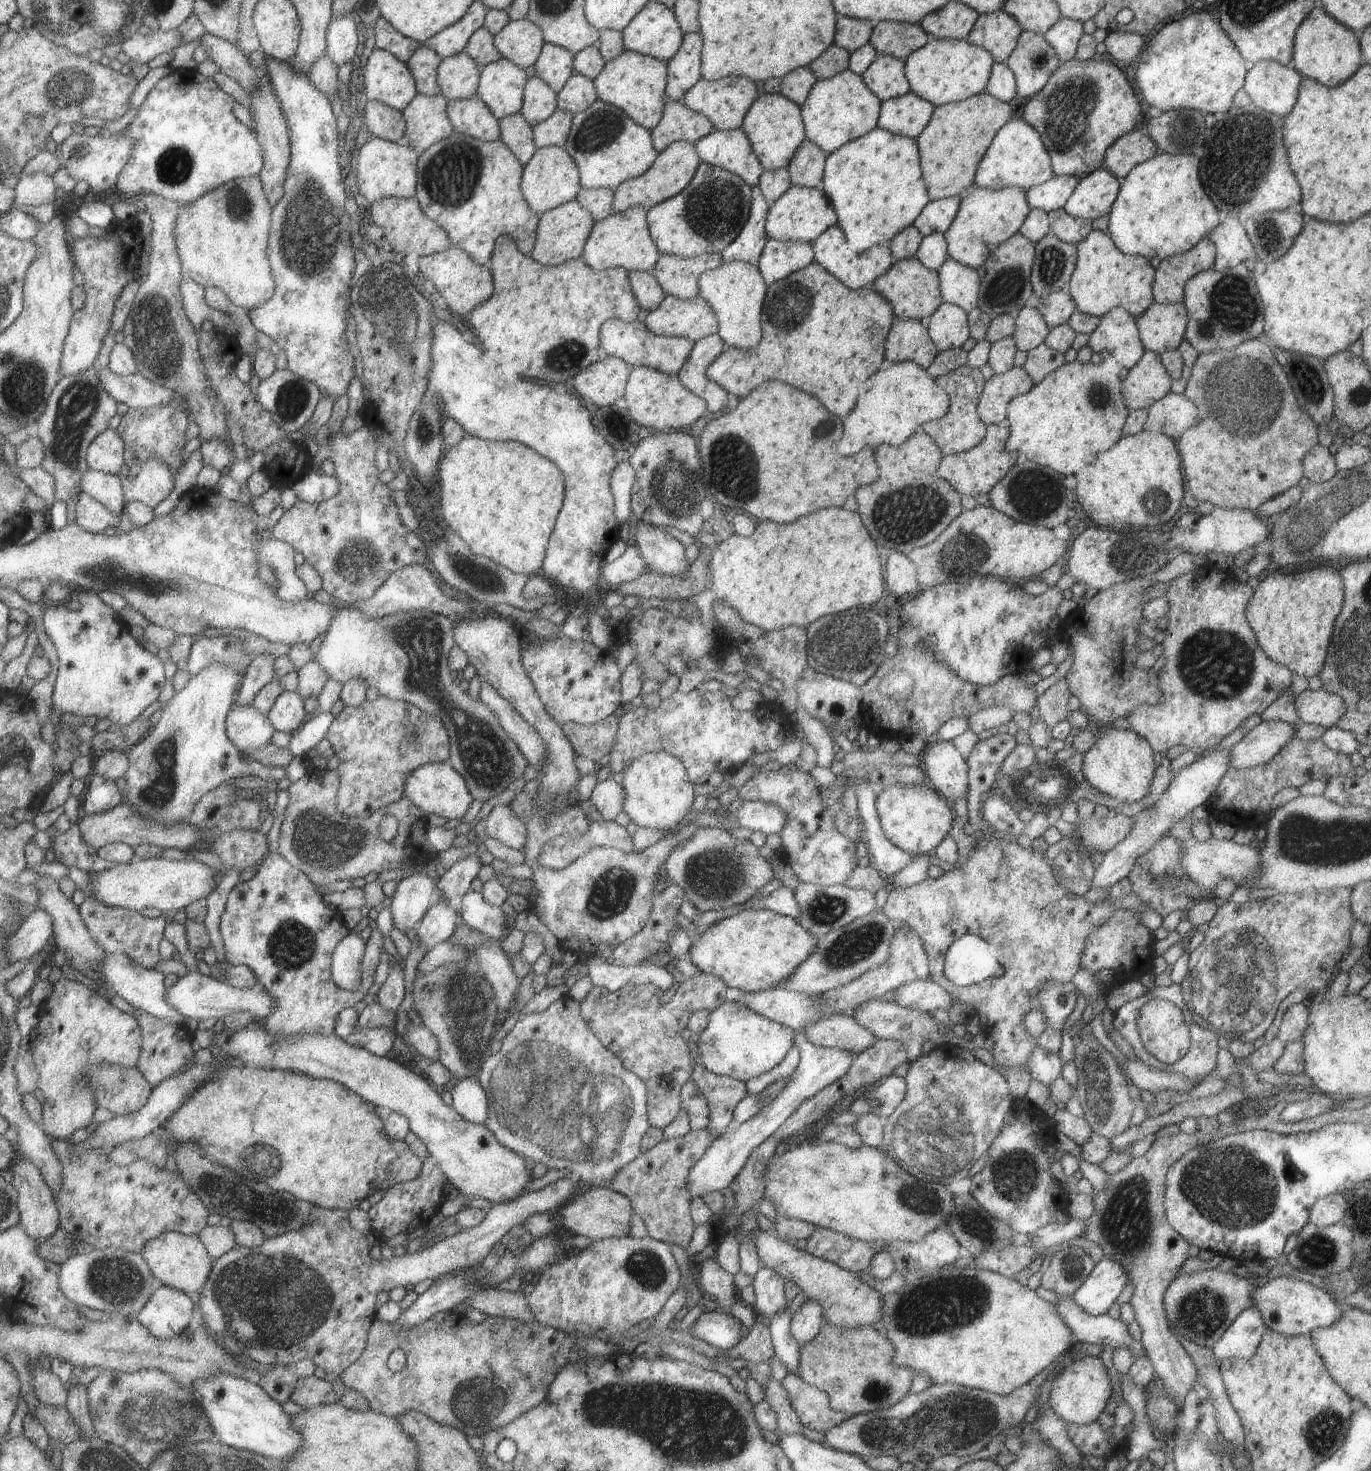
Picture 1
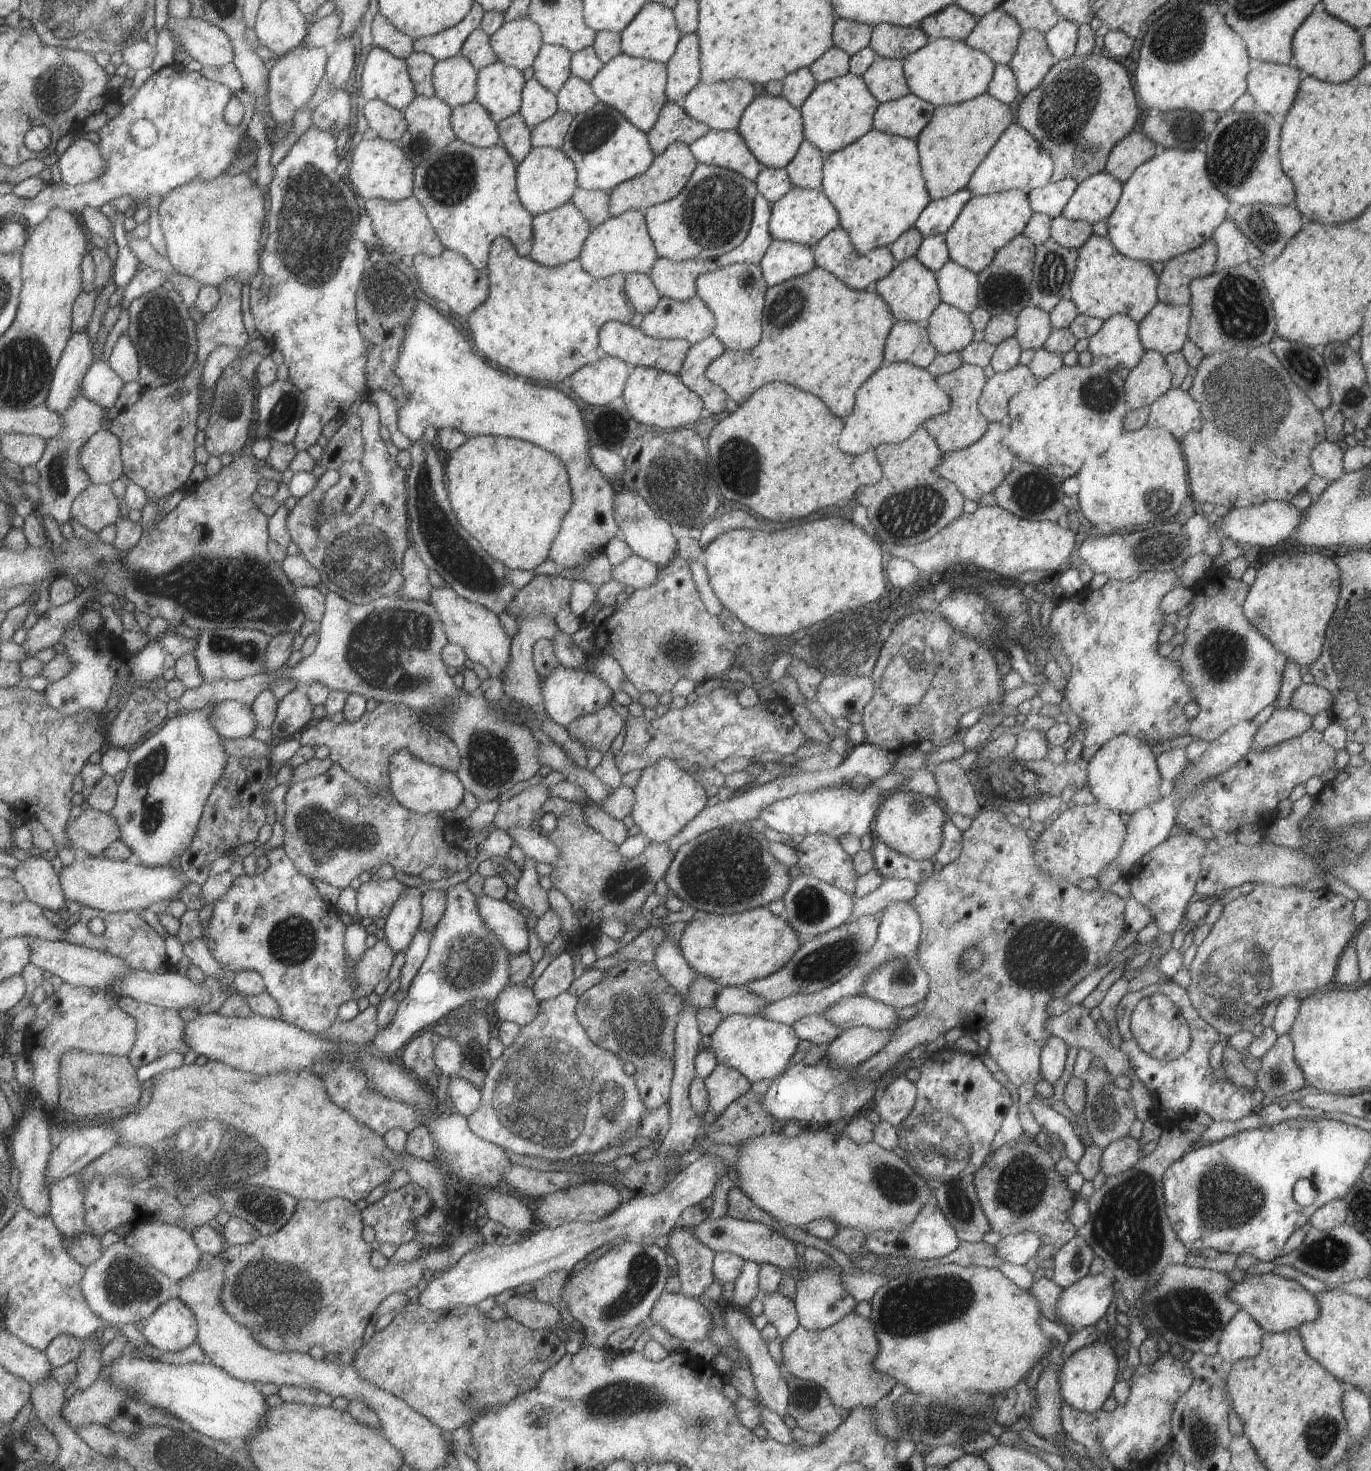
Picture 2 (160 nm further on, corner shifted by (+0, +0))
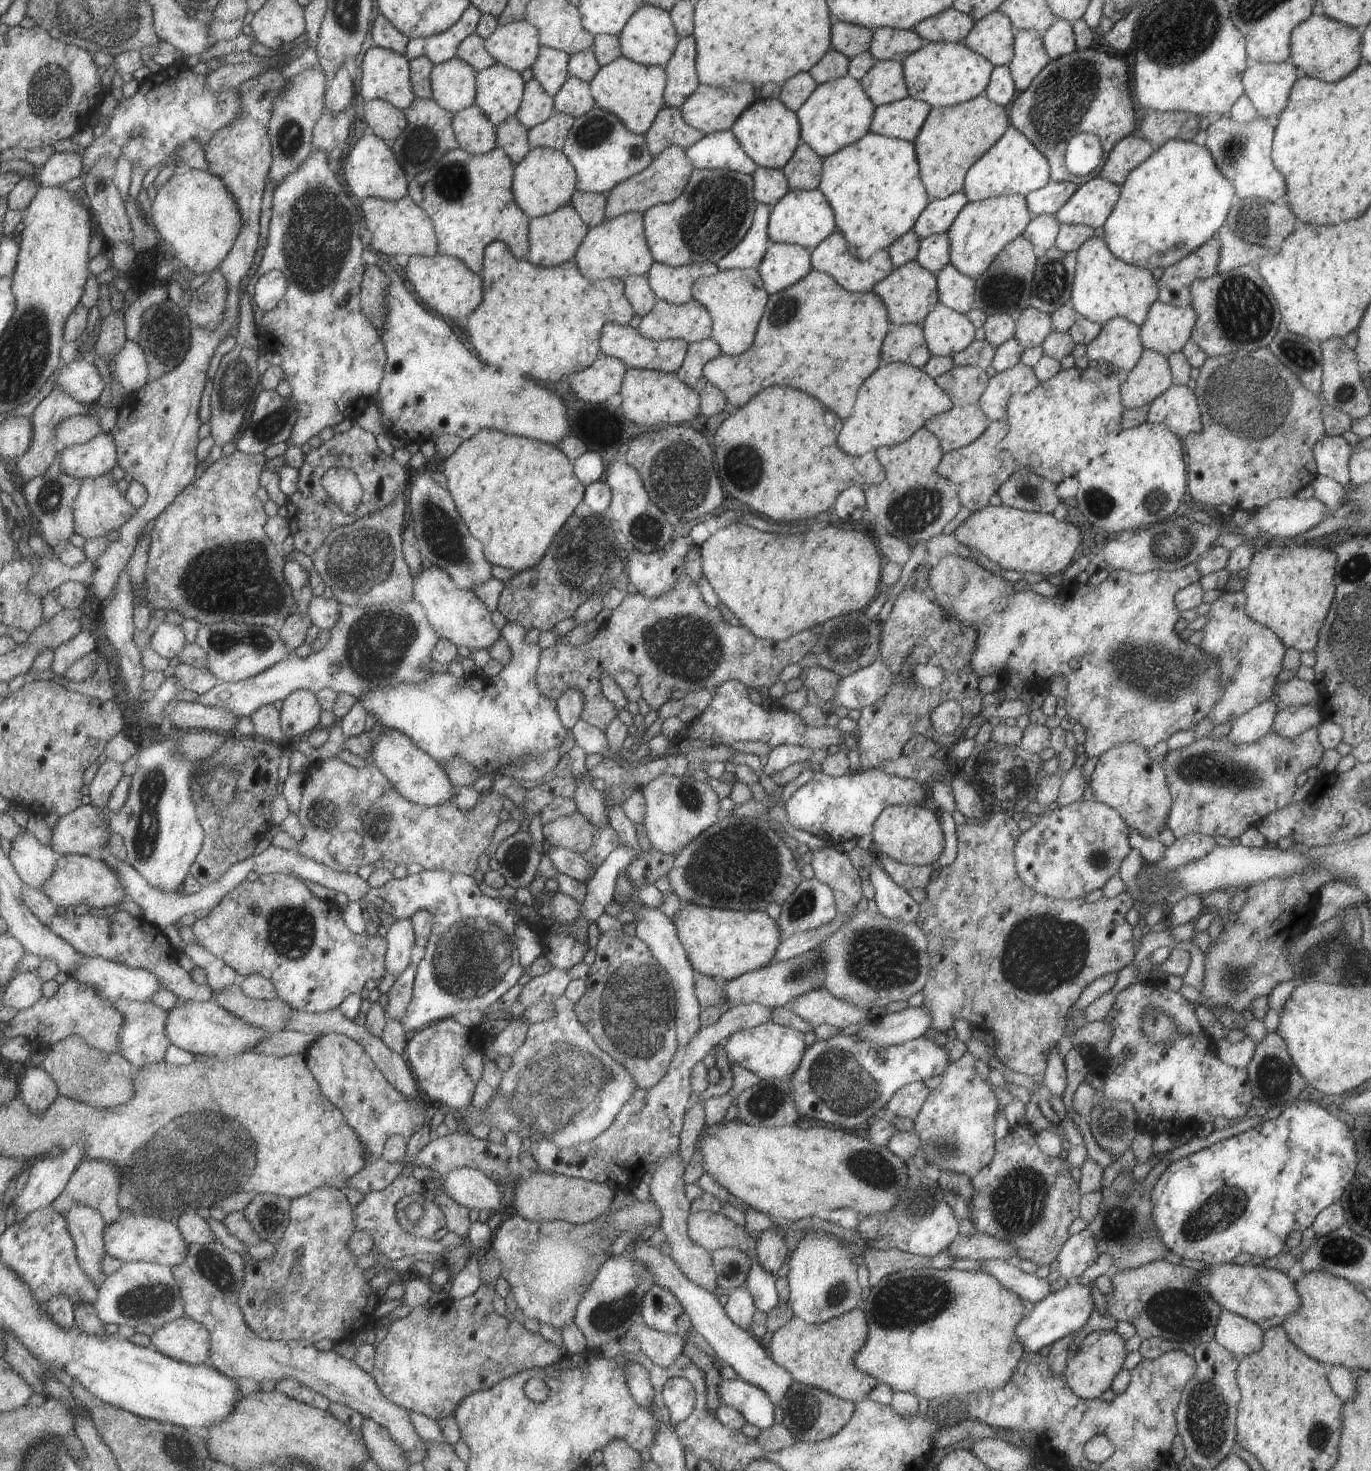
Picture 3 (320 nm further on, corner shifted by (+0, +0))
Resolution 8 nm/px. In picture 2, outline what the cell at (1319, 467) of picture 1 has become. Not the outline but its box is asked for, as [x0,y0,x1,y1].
[1310,440,1345,483]

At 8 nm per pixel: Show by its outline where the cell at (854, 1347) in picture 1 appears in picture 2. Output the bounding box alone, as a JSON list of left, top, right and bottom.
[780,1310,897,1411]

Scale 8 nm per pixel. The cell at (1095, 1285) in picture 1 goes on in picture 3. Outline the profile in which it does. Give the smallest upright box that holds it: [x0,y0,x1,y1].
[1014,1281,1094,1353]

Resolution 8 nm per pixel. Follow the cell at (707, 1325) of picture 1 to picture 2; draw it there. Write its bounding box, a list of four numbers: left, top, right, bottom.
[647,1290,712,1341]

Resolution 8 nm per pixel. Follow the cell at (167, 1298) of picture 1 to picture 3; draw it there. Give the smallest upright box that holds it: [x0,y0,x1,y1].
[150,1315,209,1365]

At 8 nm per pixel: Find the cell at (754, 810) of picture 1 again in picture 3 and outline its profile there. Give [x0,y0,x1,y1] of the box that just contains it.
[783,769,927,844]

